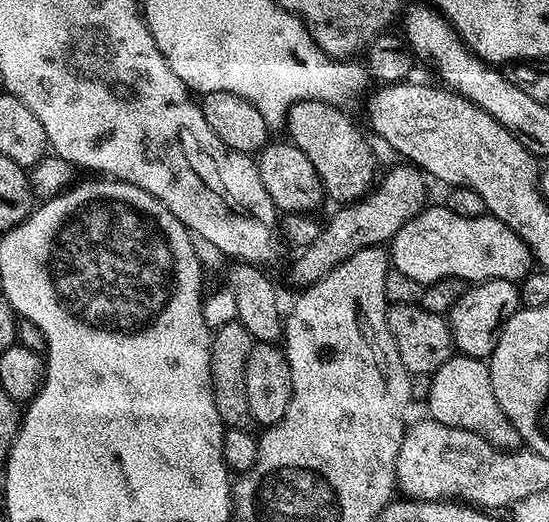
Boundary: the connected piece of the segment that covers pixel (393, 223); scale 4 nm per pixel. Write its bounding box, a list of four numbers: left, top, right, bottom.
[296,165,428,284]

